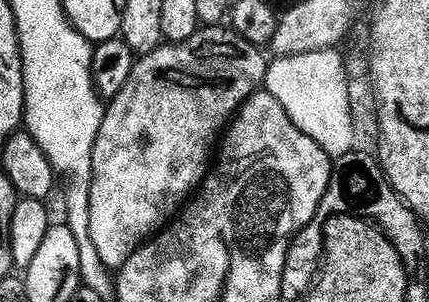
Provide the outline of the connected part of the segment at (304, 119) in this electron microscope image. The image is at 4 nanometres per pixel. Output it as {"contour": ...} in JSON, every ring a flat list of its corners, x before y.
{"contour":[[324,50,321,58,289,56,274,59,269,64,264,87,280,102,299,130,315,141,331,160,341,159,354,151,355,122,351,110,353,92,348,84,340,51]]}

